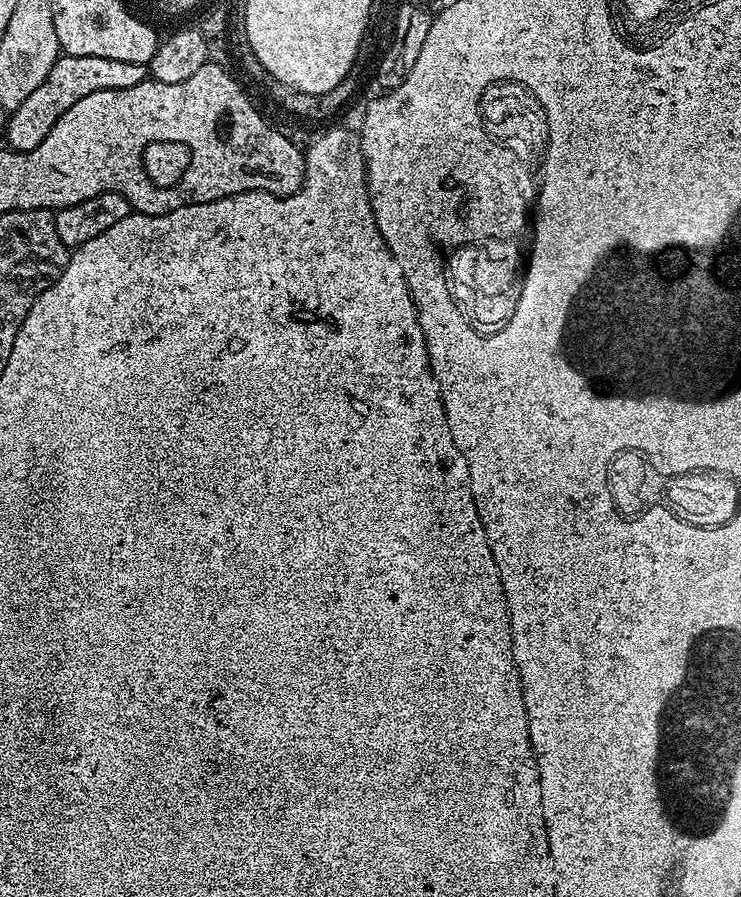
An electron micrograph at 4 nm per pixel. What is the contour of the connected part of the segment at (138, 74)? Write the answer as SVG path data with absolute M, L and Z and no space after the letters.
M61 55L54 62L50 74L26 97L22 106L11 109L8 120L7 147L13 152L29 152L34 146L42 143L42 138L54 130L54 122L74 106L86 94L94 94L98 90L122 90L130 86L138 86L146 78L145 65L134 62L114 62L110 58L94 58L93 56Z

